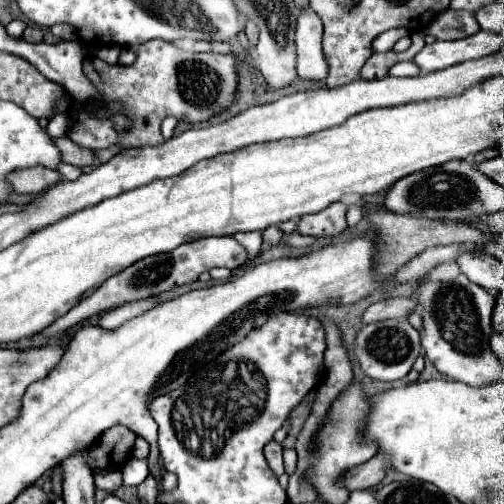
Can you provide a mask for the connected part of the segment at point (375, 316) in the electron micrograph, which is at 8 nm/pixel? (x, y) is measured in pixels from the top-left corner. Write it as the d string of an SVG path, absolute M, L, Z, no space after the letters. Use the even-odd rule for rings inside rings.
M385 298L375 304L371 304L363 314L361 322L379 322L379 320L389 320L389 318L407 318L409 312L417 312L419 306L411 298Z

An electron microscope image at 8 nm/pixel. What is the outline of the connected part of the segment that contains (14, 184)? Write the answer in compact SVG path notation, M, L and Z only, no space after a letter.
M33 166L25 170L15 170L7 176L7 182L17 194L35 194L43 192L49 186L57 184L61 180L61 174L57 170L45 168L45 166Z

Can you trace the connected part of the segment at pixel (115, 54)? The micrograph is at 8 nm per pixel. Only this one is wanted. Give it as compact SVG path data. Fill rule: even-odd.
M105 46L105 48L99 48L95 50L95 56L105 60L107 64L117 64L117 58L119 58L119 46Z

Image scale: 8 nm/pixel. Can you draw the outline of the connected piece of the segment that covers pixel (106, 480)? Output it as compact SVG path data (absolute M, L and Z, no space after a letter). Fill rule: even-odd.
M109 472L109 474L95 474L95 486L105 492L117 492L121 488L121 474Z

